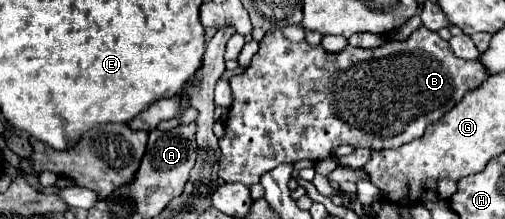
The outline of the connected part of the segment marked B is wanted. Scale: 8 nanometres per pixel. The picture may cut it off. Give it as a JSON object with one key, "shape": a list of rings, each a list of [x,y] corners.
{"shape":[[[420,26],[416,28],[406,40],[386,40],[380,48],[370,48],[370,50],[364,50],[364,48],[352,48],[352,46],[346,46],[344,52],[338,52],[338,54],[330,54],[330,52],[324,52],[322,44],[312,48],[306,40],[302,42],[292,42],[288,40],[286,36],[282,36],[282,30],[280,28],[270,28],[266,32],[266,36],[260,40],[260,50],[258,54],[252,58],[250,66],[240,74],[240,76],[232,76],[230,78],[230,88],[232,88],[232,106],[228,108],[228,118],[224,120],[224,136],[218,140],[218,146],[220,146],[220,178],[224,178],[226,182],[242,182],[244,186],[252,186],[260,180],[260,176],[272,168],[276,168],[278,164],[294,164],[298,160],[312,160],[312,162],[320,162],[320,160],[326,160],[332,156],[334,148],[342,146],[342,144],[350,144],[354,148],[370,148],[370,150],[382,150],[382,148],[398,148],[418,136],[424,134],[424,126],[440,120],[450,108],[454,108],[464,92],[468,90],[474,90],[476,86],[480,86],[484,80],[488,78],[484,66],[478,62],[478,60],[460,60],[454,56],[454,52],[450,52],[450,44],[446,40],[442,40],[436,32]]]}

